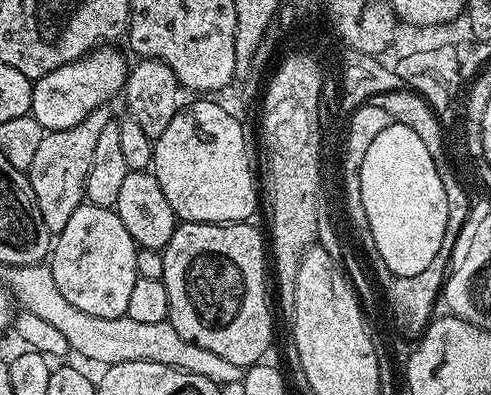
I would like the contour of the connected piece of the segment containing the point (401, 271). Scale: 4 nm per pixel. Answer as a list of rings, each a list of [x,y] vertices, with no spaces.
[[[392,121],[385,129],[381,129],[381,133],[377,133],[373,145],[369,145],[369,150],[365,153],[365,161],[361,161],[361,205],[365,209],[369,239],[375,242],[374,254],[379,255],[381,261],[385,261],[385,265],[389,265],[389,269],[393,269],[393,273],[397,273],[401,277],[413,277],[417,273],[421,273],[421,269],[426,269],[429,261],[433,261],[433,257],[437,257],[437,249],[441,249],[448,242],[445,225],[449,221],[449,201],[445,201],[444,178],[444,172],[439,171],[437,165],[433,165],[433,157],[429,157],[429,149],[425,149],[421,137],[417,137],[417,133],[413,133],[413,129],[409,129],[409,125],[404,123]]]

